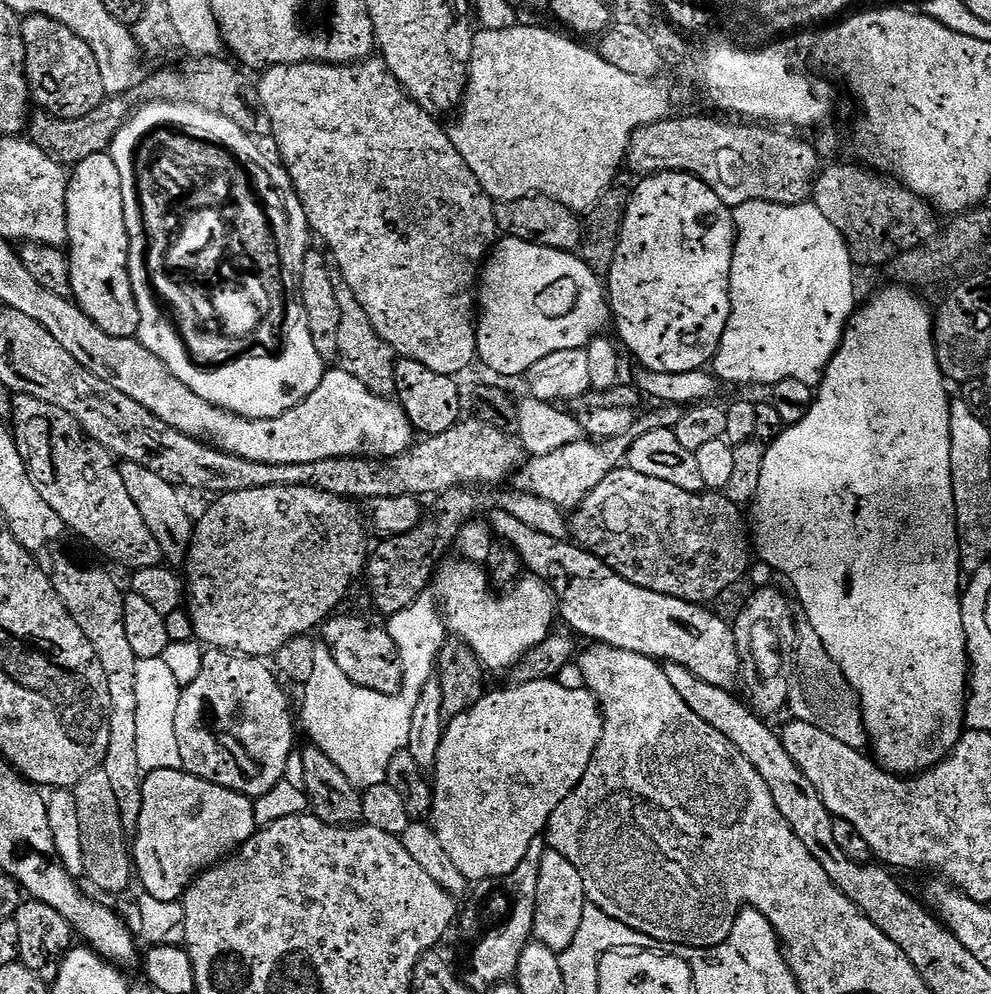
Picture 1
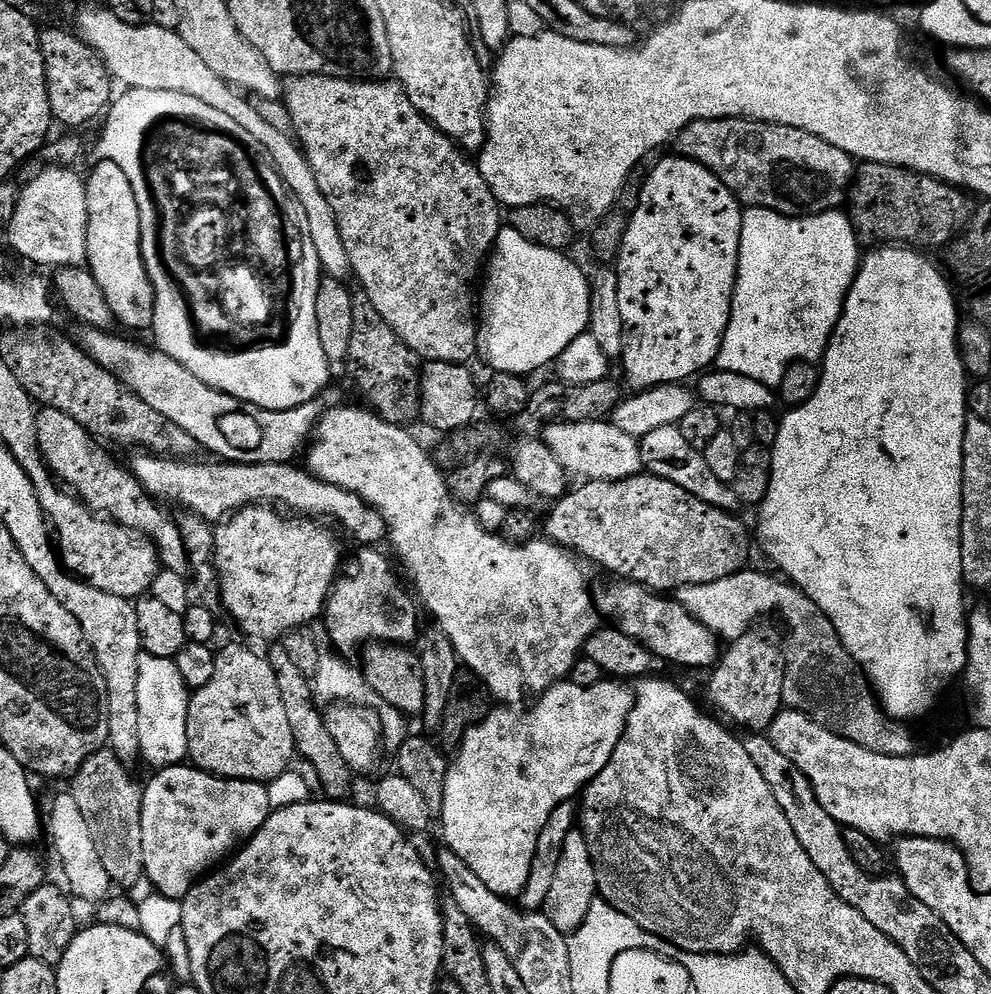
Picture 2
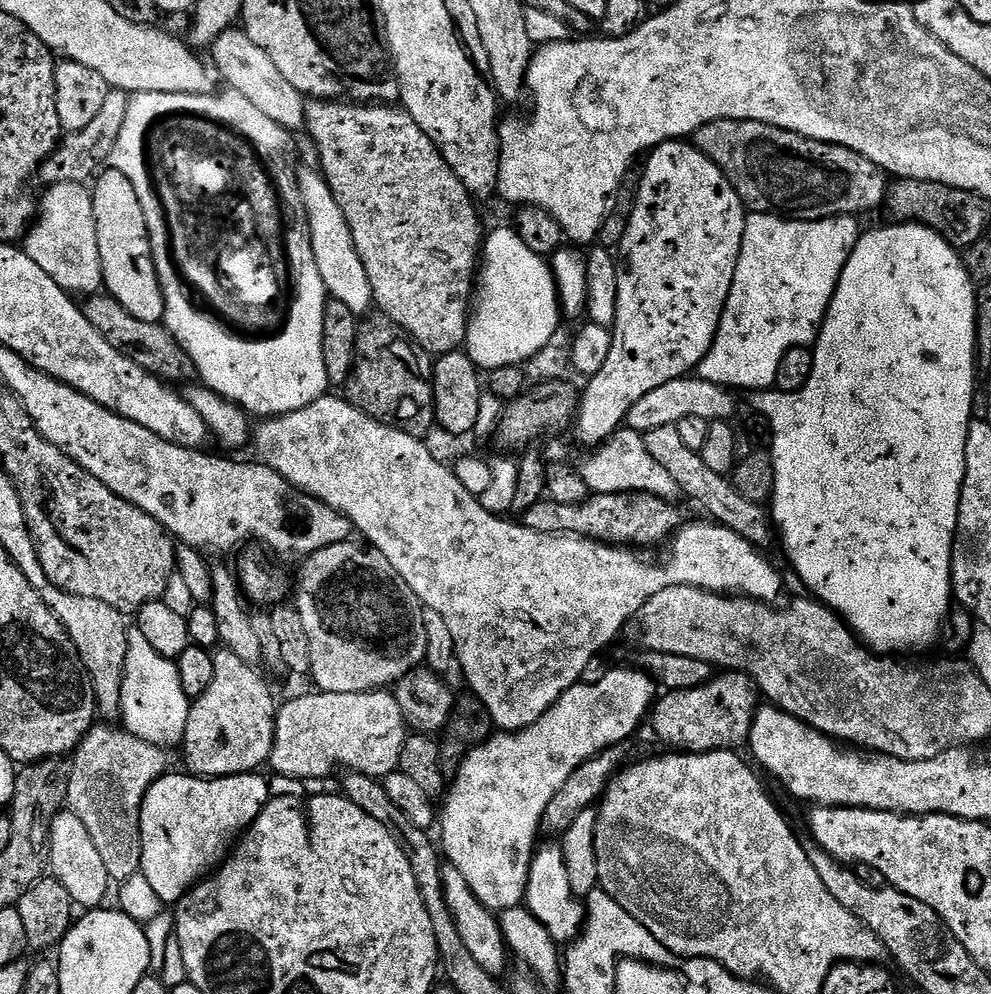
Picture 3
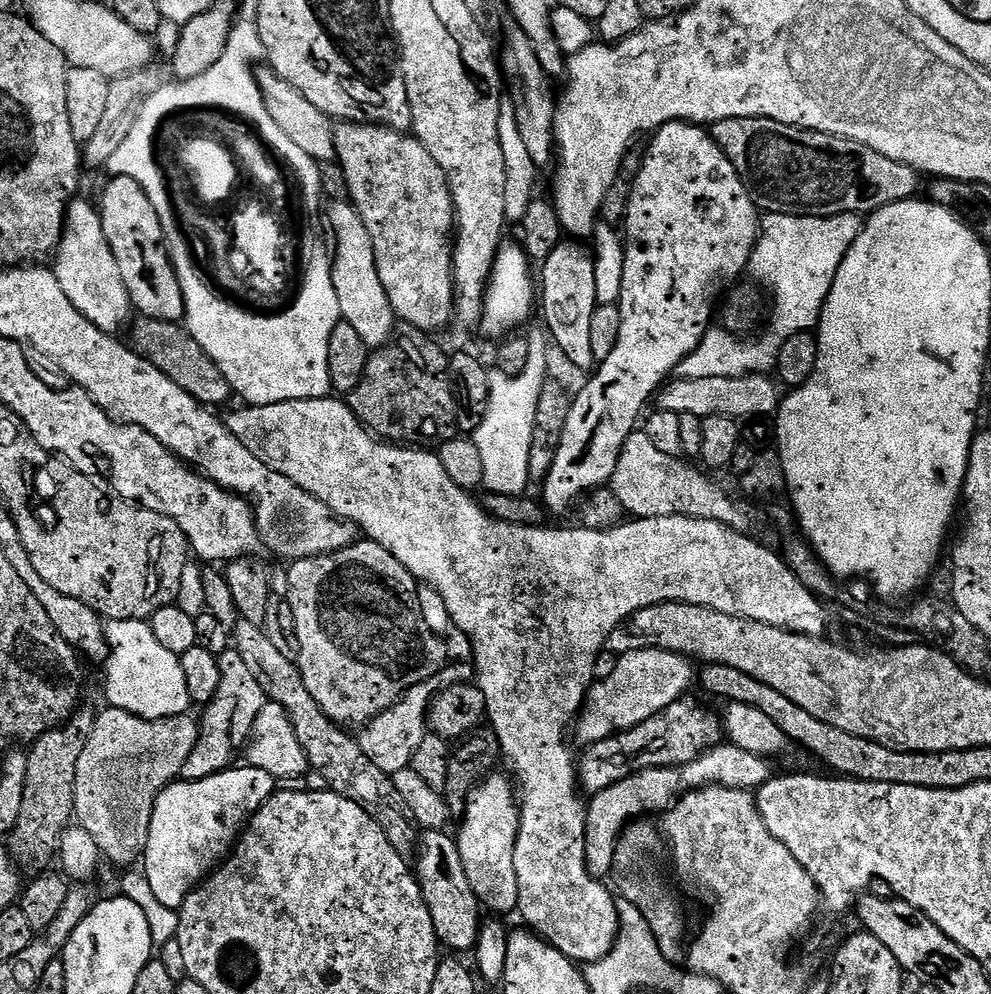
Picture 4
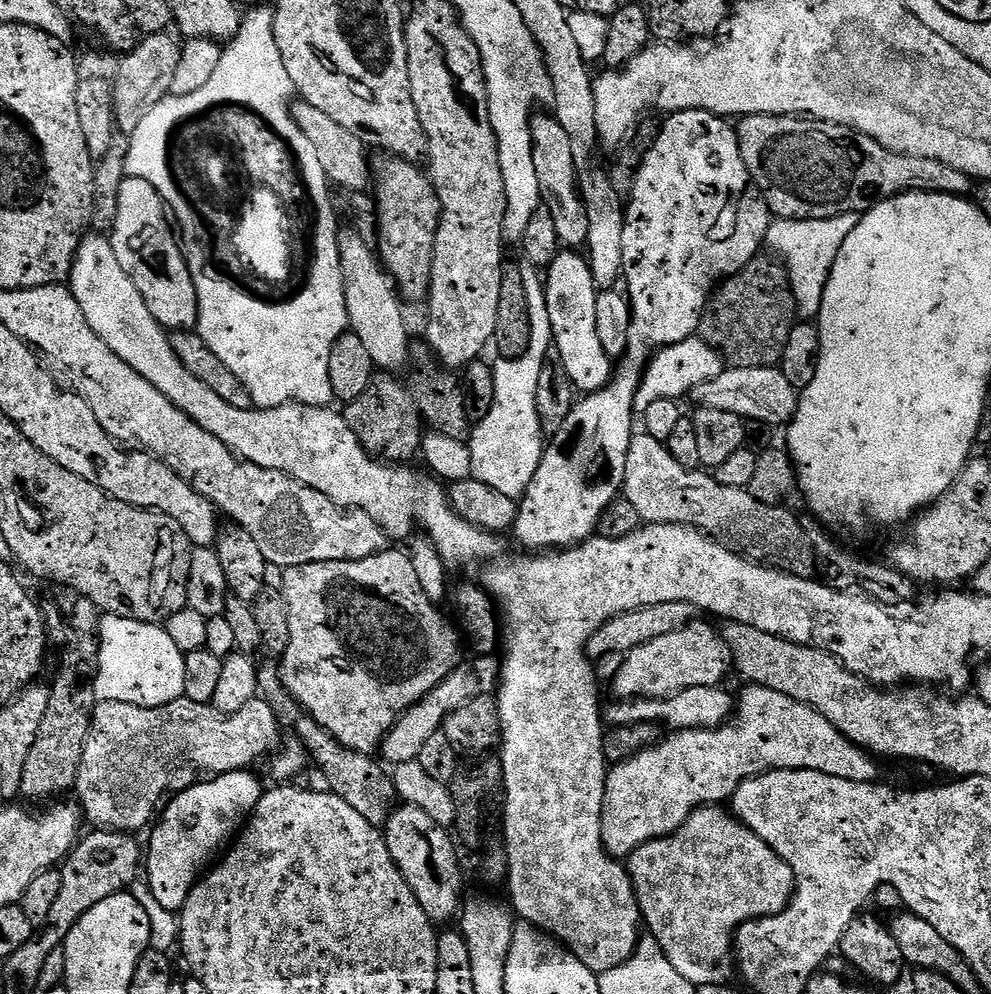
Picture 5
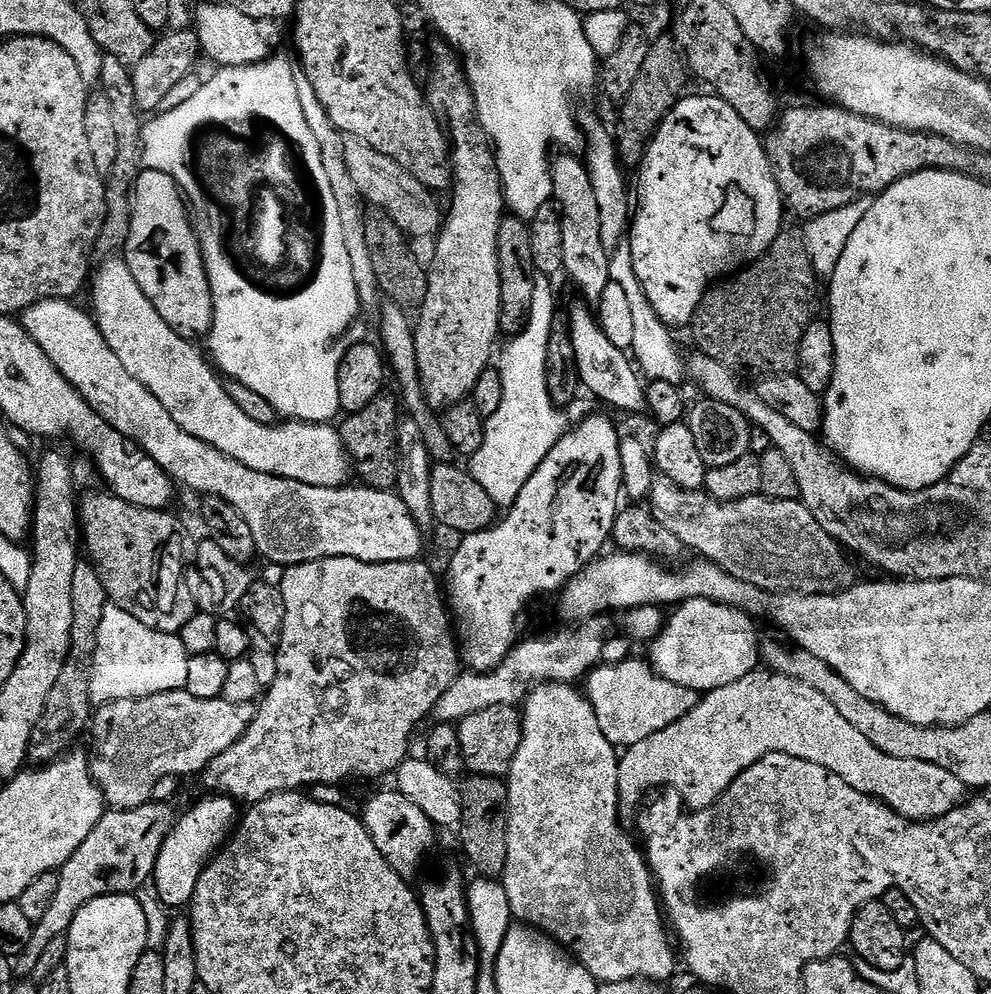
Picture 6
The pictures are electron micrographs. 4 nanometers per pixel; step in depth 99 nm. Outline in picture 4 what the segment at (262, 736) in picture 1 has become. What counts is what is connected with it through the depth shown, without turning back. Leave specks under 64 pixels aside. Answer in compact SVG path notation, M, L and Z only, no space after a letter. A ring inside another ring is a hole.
M235 650L223 652L220 658L220 681L218 682L218 694L203 709L204 720L199 721L200 737L190 754L186 758L186 766L182 766L180 780L201 780L207 776L213 776L216 772L223 772L233 763L236 751L247 745L248 738L252 734L252 727L256 724L256 718L262 706L266 703L266 697L262 686L254 682L254 674L250 674L246 662Z

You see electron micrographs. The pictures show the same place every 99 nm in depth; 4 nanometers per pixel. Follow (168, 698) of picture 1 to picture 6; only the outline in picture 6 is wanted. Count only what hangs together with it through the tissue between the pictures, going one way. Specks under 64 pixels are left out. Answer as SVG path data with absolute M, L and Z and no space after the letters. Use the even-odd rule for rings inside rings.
M110 606L102 614L98 646L92 655L90 694L93 705L181 691L186 686L188 658L188 651L186 646L182 646L179 635L142 626L142 622L126 614L126 610Z

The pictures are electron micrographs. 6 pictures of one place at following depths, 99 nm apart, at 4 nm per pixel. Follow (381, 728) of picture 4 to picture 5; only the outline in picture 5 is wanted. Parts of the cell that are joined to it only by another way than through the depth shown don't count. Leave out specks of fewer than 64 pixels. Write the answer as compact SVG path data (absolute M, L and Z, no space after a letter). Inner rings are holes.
M473 655L471 659L461 662L437 688L430 690L430 694L426 694L424 700L409 708L388 731L382 745L382 753L384 752L385 758L389 760L389 765L395 766L402 762L419 760L422 754L422 745L434 733L443 729L446 717L454 714L454 710L466 706L468 702L474 702L474 698L491 696L495 693L500 682L501 661L495 655Z

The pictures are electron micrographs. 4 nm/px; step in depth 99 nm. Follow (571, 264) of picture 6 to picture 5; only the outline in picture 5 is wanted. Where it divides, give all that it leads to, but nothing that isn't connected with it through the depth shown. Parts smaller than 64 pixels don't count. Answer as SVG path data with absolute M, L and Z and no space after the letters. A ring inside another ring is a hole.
M533 115L532 153L534 154L534 170L538 173L538 186L543 207L550 210L554 218L554 227L558 229L561 245L568 250L580 250L587 245L590 234L590 218L584 198L580 195L580 177L574 166L574 146L566 130L556 121L555 115Z

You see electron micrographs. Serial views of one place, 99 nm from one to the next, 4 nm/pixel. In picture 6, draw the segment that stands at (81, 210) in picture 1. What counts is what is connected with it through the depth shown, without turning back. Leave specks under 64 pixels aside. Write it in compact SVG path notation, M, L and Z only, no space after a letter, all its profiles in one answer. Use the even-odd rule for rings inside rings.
M144 168L132 191L130 230L122 258L150 298L150 306L162 314L162 322L184 340L200 342L212 331L214 306L200 244L188 221L186 201L174 178L153 168Z

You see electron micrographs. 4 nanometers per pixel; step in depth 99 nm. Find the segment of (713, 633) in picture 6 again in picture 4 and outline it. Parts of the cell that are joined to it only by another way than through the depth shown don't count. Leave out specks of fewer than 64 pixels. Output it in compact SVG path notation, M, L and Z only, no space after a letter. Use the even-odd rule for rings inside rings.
M661 648L634 650L619 657L614 674L605 680L596 680L588 689L584 705L574 724L574 736L587 746L602 738L610 738L616 732L633 728L638 722L646 722L658 710L666 710L674 701L681 699L688 687L694 684L693 661L677 652Z

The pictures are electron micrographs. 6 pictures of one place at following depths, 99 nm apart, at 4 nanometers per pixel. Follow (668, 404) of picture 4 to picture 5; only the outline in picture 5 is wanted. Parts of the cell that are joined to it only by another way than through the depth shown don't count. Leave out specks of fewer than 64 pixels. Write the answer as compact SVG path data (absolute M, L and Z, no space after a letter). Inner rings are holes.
M725 367L718 378L702 382L690 394L690 400L696 408L726 410L729 414L738 414L746 422L755 422L765 426L791 424L796 408L800 404L800 392L786 378L786 374L775 368L733 368Z

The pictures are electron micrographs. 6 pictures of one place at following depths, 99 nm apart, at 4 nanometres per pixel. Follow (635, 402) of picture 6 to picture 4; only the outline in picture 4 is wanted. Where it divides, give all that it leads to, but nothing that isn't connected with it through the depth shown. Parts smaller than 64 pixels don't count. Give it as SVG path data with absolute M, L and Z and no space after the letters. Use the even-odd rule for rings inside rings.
M562 242L539 265L538 300L544 303L544 324L547 335L560 347L560 352L576 368L591 369L597 363L590 350L590 318L597 308L594 294L594 258L580 242Z

